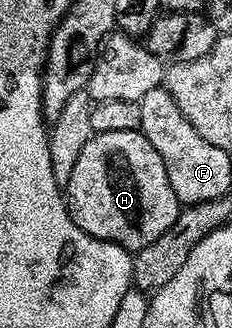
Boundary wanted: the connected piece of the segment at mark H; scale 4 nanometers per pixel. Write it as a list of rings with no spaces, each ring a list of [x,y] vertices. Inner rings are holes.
[[[139,129],[123,133],[94,133],[90,137],[67,184],[67,206],[69,216],[75,225],[79,225],[79,229],[83,229],[83,233],[117,243],[130,253],[141,251],[151,245],[151,241],[163,237],[163,233],[175,225],[177,216],[183,210],[183,205],[175,197],[175,189],[171,189],[171,181],[167,179],[163,157],[159,157],[155,145],[151,145],[151,141],[147,141]]]

